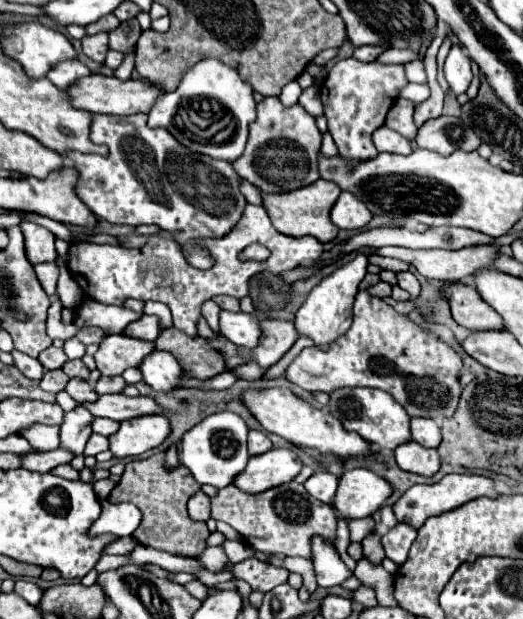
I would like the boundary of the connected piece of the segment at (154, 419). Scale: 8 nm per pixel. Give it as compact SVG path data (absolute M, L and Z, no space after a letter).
M139 416L121 422L121 428L109 436L109 450L117 458L139 456L157 448L171 434L171 424L165 416Z

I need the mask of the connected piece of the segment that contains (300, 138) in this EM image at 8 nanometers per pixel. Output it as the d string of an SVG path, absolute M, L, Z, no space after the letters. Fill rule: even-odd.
M265 98L257 104L257 120L251 124L247 148L243 156L233 162L233 168L243 180L259 188L263 194L281 194L319 180L319 152L321 132L315 118L309 116L299 104L285 108L279 98Z

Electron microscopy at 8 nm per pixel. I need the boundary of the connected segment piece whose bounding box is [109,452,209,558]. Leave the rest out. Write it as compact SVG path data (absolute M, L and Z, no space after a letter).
M163 452L153 454L147 460L135 460L125 466L125 472L121 476L121 482L111 492L111 502L133 502L143 512L143 522L133 534L133 538L139 544L175 554L175 556L187 556L195 558L205 550L205 540L209 536L205 522L193 522L187 514L187 500L199 492L199 484L195 484L195 478L185 466L179 466L175 470L163 468Z

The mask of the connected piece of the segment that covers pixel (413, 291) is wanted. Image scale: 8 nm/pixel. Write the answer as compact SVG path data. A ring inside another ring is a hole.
M399 272L397 274L397 280L399 280L399 286L411 294L411 298L417 298L419 296L421 284L417 282L417 278L411 272Z

